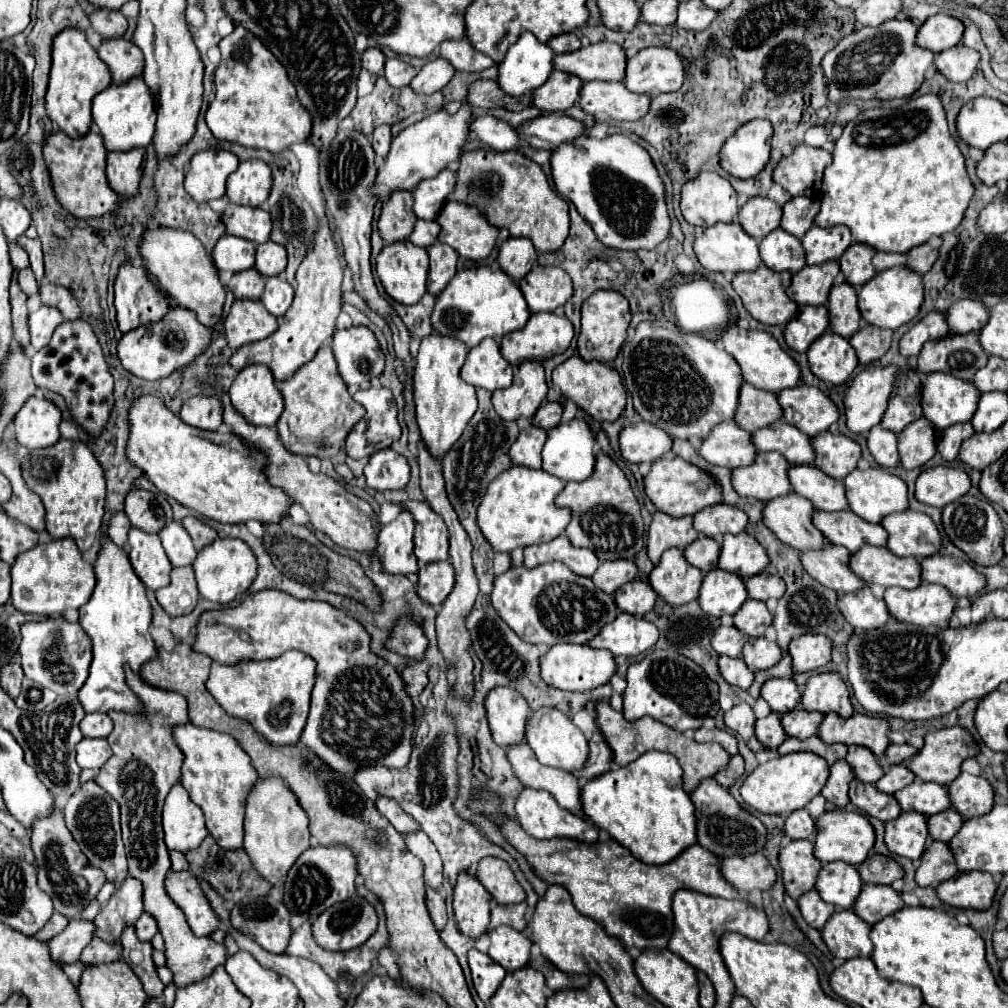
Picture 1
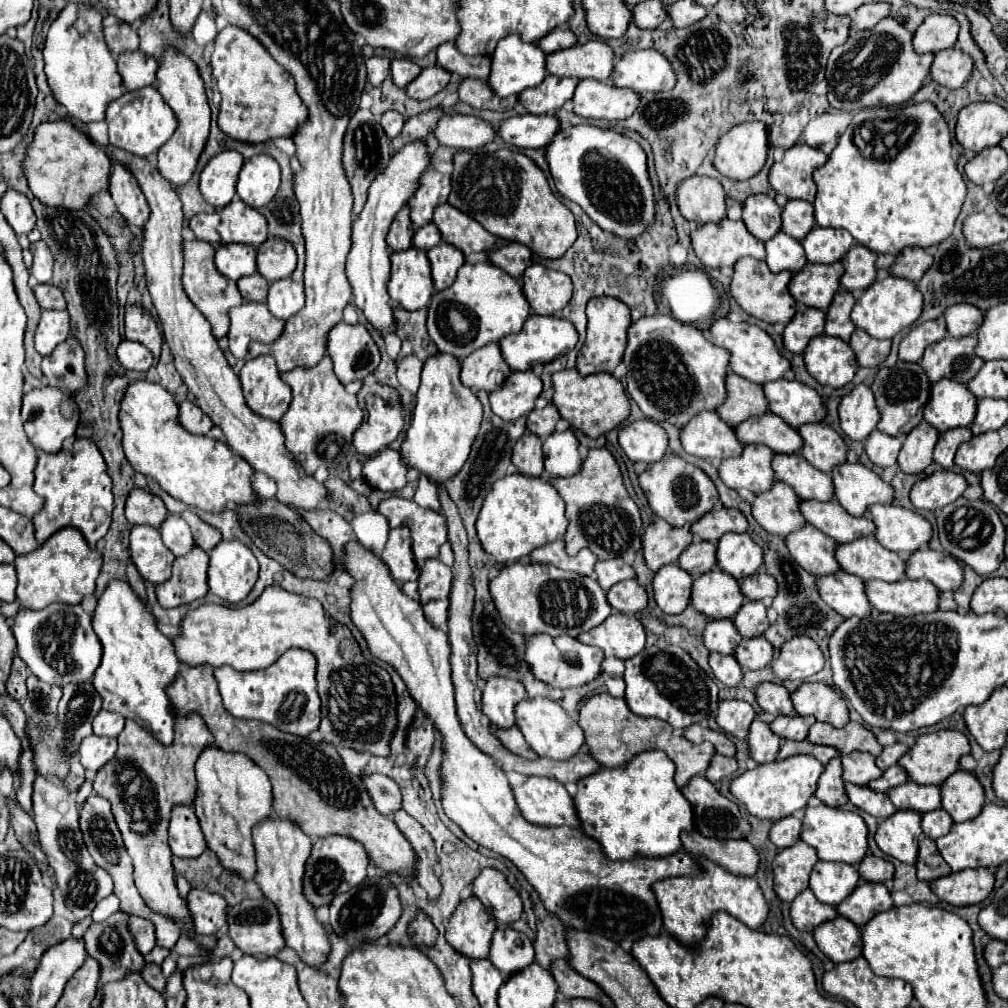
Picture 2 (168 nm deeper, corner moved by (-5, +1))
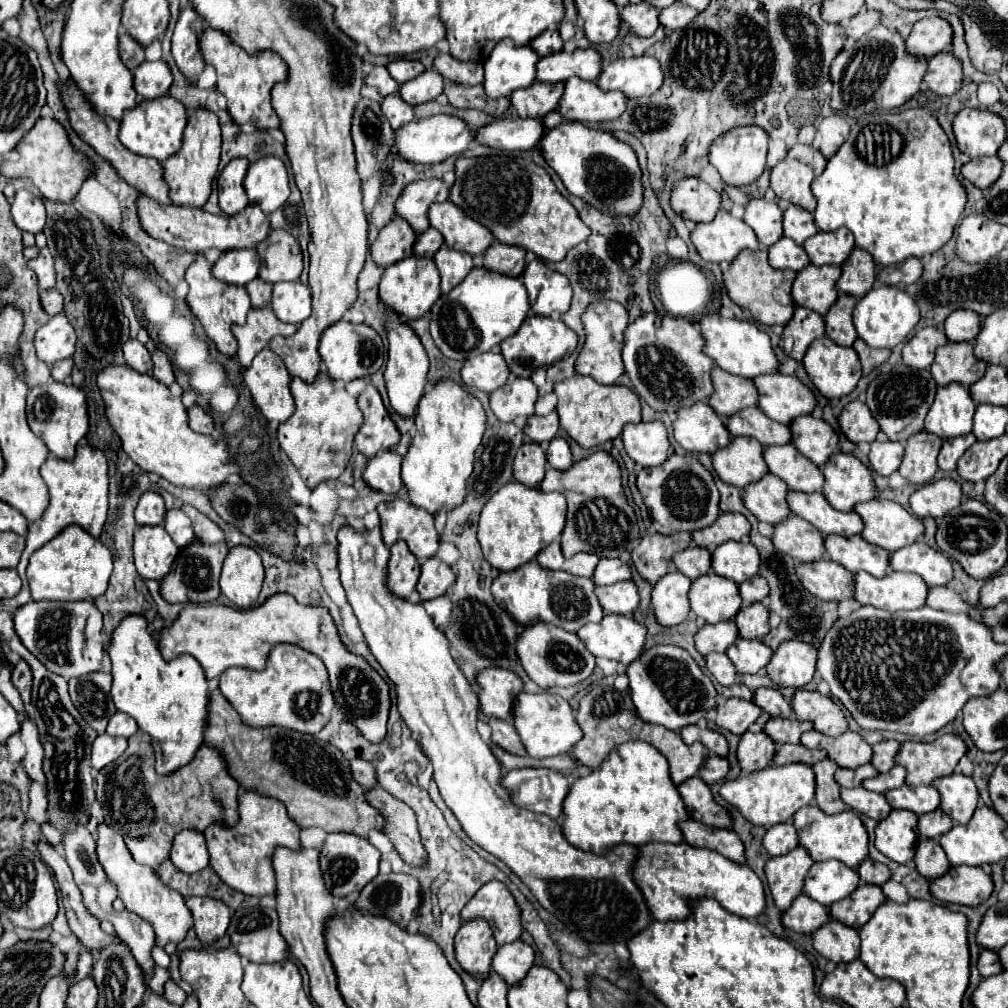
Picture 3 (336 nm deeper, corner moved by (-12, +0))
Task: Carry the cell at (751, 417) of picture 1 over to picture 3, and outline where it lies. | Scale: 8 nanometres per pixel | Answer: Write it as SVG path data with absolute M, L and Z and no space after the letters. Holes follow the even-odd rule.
M720 367L712 369L712 387L714 393L710 395L708 405L716 411L720 419L726 419L740 409L756 405L756 387L752 387L752 381L730 375Z

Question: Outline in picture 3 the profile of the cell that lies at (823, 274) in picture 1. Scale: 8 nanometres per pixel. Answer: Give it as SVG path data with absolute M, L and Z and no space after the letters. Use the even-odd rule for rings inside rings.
M808 265L798 271L792 285L792 299L800 307L808 307L820 315L828 313L828 307L838 297L836 279L840 277L840 267L836 265Z

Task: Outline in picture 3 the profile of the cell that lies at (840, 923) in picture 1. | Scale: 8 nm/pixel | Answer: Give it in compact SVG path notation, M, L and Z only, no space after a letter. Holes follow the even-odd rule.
M830 919L822 927L812 931L812 947L824 959L834 961L834 963L854 961L860 953L858 931Z

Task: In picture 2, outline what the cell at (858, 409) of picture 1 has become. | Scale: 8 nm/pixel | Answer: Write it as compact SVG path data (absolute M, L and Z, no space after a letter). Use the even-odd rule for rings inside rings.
M857 384L839 404L841 430L851 440L865 440L881 420L871 386Z

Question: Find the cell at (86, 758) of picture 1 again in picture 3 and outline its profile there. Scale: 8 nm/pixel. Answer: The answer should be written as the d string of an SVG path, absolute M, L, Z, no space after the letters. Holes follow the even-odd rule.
M106 733L98 735L98 739L92 745L92 767L102 769L108 763L116 761L126 751L126 739L124 737L110 737Z

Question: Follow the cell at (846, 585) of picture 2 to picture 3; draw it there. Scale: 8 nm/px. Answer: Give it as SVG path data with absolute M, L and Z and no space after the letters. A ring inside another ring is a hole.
M828 559L800 563L796 567L798 581L806 591L824 601L852 599L852 573Z

